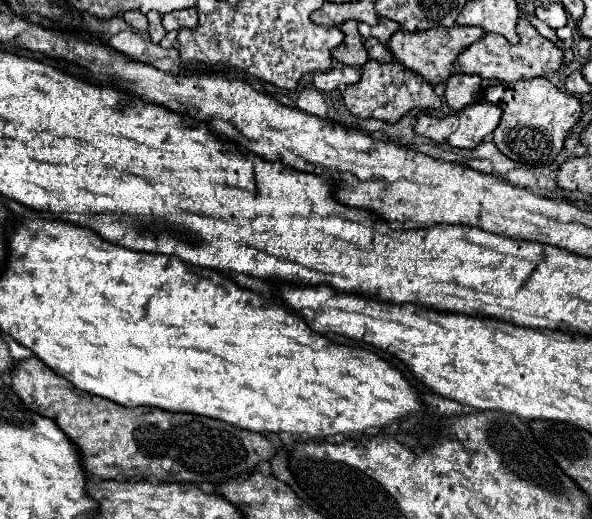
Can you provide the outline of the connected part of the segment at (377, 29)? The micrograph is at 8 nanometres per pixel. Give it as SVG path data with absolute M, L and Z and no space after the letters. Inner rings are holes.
M379 18L379 24L371 28L371 34L373 34L377 40L381 40L383 44L387 44L389 38L391 38L397 30L401 30L401 26L399 26L397 22L387 20L387 18Z

